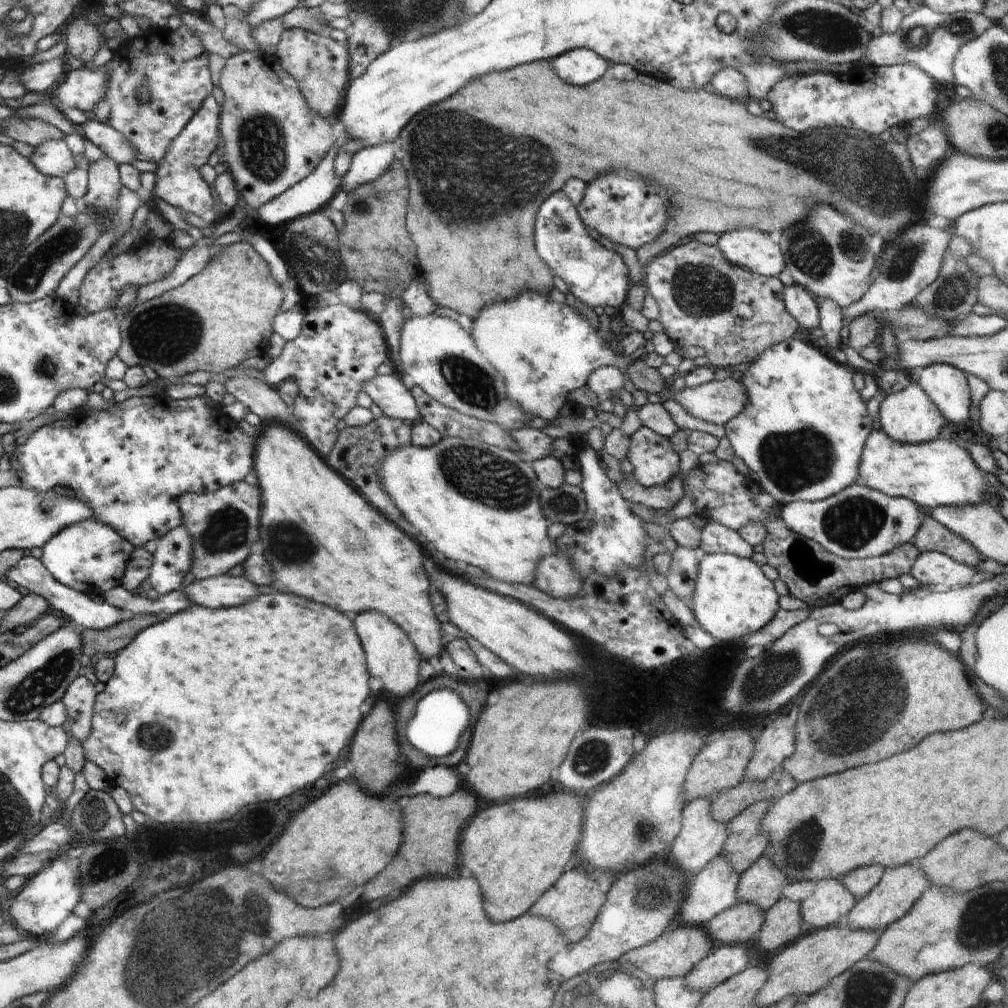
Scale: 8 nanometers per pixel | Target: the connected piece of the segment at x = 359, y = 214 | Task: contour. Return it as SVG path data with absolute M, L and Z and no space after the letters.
M394 158L382 177L354 190L345 191L348 202L341 211L345 216L345 224L340 254L344 257L344 264L350 267L349 279L357 280L363 292L374 291L386 296L392 287L406 290L412 280L422 274L417 248L405 221L408 186L406 169L401 161Z

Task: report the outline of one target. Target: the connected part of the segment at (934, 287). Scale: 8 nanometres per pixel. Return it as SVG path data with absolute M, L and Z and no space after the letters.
M948 251L937 279L918 293L918 296L909 304L909 308L920 310L929 319L942 319L950 322L970 314L972 306L979 302L977 290L982 277L974 274L965 261L963 258L951 256Z

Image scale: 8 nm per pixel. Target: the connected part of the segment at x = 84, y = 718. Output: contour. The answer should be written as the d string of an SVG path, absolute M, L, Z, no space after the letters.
M80 674L66 689L62 701L67 710L67 720L70 722L71 732L81 743L91 736L94 721L92 720L92 706L96 698L96 690Z

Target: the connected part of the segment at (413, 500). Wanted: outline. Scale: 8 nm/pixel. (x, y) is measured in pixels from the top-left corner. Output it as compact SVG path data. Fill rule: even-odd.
M443 437L436 444L432 446L416 446L411 442L391 451L386 452L386 456L382 457L382 460L377 466L376 476L379 485L382 486L382 490L391 498L395 507L400 514L415 528L414 534L418 534L424 539L436 553L444 555L448 560L457 563L474 564L478 566L485 573L488 573L490 577L509 583L532 583L535 577L535 570L539 558L543 555L540 551L540 542L544 540L547 535L550 522L542 514L540 491L545 488L543 483L540 483L536 473L532 469L531 465L525 463L516 452L510 449L503 449L497 446L484 444L474 439L461 439L456 437Z

